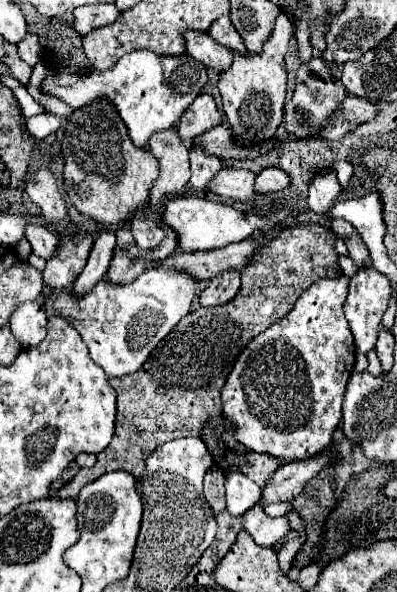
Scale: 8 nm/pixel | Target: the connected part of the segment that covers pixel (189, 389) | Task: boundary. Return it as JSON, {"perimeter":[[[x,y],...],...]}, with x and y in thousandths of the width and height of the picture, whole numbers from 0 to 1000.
{"perimeter":[[[778,373],[778,377],[758,377],[748,383],[713,387],[678,414],[668,414],[668,424],[657,424],[657,431],[647,431],[647,438],[637,438],[637,444],[627,444],[627,451],[607,454],[612,481],[607,481],[602,498],[587,508],[577,508],[572,515],[557,515],[557,519],[501,519],[501,522],[481,525],[385,590],[385,600],[375,600],[375,606],[365,610],[365,620],[355,620],[355,627],[345,627],[335,633],[315,633],[305,640],[280,640],[275,647],[295,660],[295,708],[290,708],[285,742],[280,742],[275,755],[264,762],[254,762],[254,769],[244,769],[244,782],[229,792],[204,792],[164,823],[154,823],[144,829],[144,836],[194,843],[199,829],[219,816],[239,813],[244,806],[254,806],[275,796],[320,796],[350,809],[365,792],[365,775],[406,748],[421,748],[421,745],[451,742],[451,738],[506,738],[506,728],[516,725],[521,711],[562,701],[557,657],[562,657],[572,633],[587,623],[587,610],[597,606],[607,590],[617,590],[617,583],[632,573],[642,573],[652,563],[662,563],[673,552],[683,552],[698,539],[718,535],[738,522],[753,498],[778,481],[788,481],[804,471],[864,465],[839,410],[844,410],[844,400],[809,377]]]}

